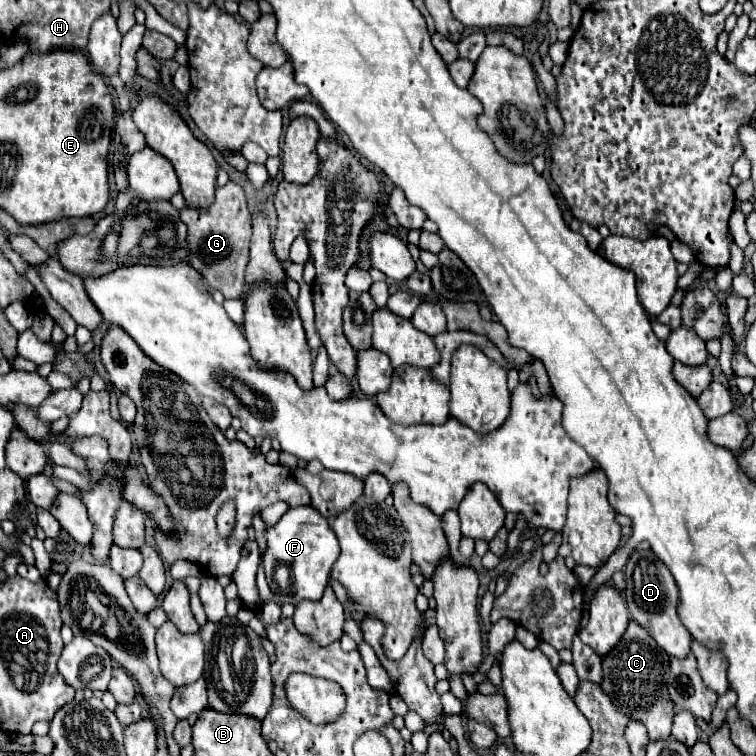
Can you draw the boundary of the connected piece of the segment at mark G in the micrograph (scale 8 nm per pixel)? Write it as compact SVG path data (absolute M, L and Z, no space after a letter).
M228 182L216 190L216 200L210 208L184 208L180 214L188 226L190 262L202 274L210 288L220 290L224 298L240 298L244 288L244 270L248 264L248 244L252 236L250 212L242 186Z

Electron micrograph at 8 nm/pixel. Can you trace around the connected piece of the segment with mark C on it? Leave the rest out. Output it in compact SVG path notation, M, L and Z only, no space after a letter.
M636 622L628 624L628 630L620 644L602 660L604 668L604 680L602 690L612 698L614 706L628 714L632 720L642 722L648 728L648 736L652 742L666 740L670 736L672 718L674 718L674 706L668 698L666 688L666 670L668 670L670 658L656 646L656 642L648 636L648 632L638 626Z

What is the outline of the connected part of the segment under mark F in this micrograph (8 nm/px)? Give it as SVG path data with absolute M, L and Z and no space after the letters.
M312 506L290 508L274 528L266 528L268 552L264 556L266 580L280 604L296 604L298 600L320 600L328 586L332 564L340 554L336 534L326 518Z

